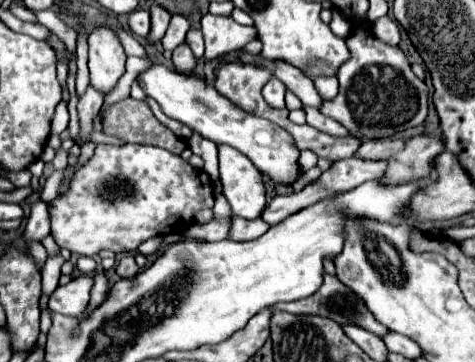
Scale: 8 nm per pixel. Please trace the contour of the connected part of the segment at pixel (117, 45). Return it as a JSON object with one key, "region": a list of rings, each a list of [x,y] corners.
{"region":[[[99,25],[89,35],[89,73],[91,85],[103,93],[111,91],[119,77],[125,73],[125,51],[117,33]]]}

